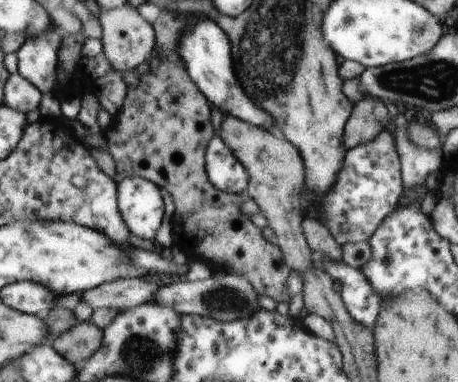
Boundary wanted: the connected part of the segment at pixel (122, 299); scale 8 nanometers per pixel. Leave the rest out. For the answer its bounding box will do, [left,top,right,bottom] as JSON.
[81,278,161,311]

